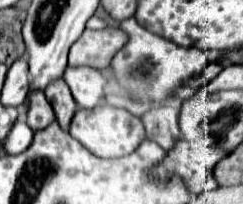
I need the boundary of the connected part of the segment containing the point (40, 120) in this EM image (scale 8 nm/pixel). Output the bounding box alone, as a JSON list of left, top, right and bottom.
[27,91,55,131]

